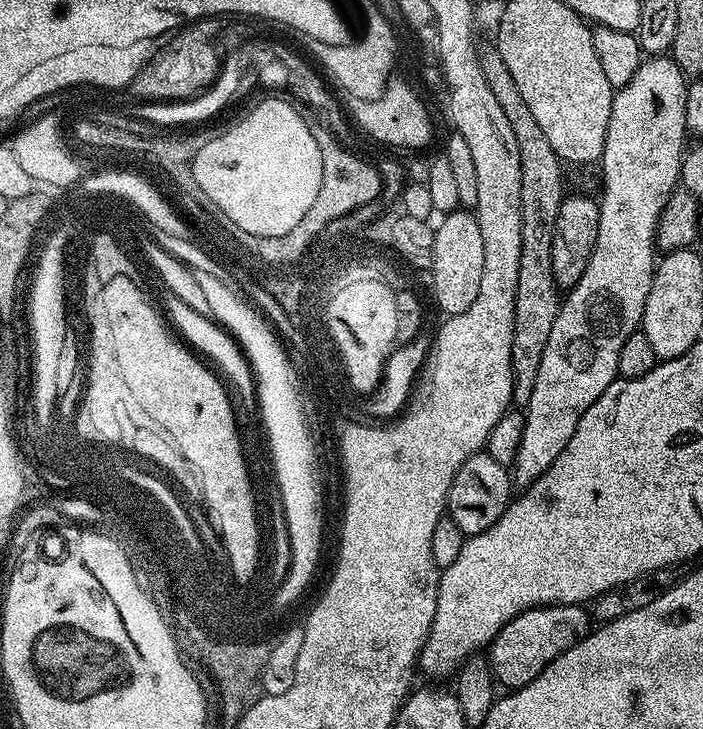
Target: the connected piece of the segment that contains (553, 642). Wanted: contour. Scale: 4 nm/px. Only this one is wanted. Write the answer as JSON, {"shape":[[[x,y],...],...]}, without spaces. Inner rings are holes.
{"shape":[[[553,604],[542,608],[527,608],[522,614],[510,618],[502,626],[486,652],[486,659],[492,669],[497,685],[515,690],[534,682],[538,674],[551,660],[558,658],[566,650],[587,636],[590,631],[590,612],[587,607],[578,604]]]}

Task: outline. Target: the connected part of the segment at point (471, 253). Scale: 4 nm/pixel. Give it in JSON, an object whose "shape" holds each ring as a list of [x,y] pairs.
{"shape":[[[468,210],[449,212],[439,225],[435,225],[434,250],[430,288],[435,292],[435,307],[448,316],[462,314],[462,310],[470,307],[470,302],[478,294],[482,282],[482,265],[485,248],[482,247],[482,230],[478,226],[475,215]]]}

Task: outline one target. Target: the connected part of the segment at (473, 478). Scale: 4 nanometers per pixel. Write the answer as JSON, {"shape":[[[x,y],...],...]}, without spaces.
{"shape":[[[481,450],[462,462],[458,474],[454,474],[454,482],[448,491],[446,501],[447,515],[456,523],[458,530],[464,532],[465,537],[482,534],[482,530],[490,530],[498,518],[507,510],[513,499],[514,480],[505,465],[494,462],[487,451]]]}

